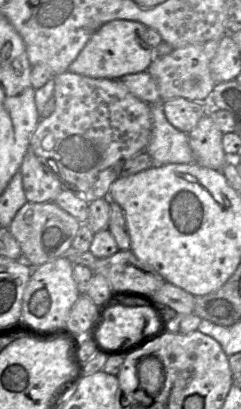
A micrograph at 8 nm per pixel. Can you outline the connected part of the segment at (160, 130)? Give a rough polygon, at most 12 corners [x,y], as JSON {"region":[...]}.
{"region":[[150,104],[153,167],[195,162],[188,134]]}

